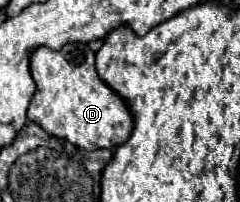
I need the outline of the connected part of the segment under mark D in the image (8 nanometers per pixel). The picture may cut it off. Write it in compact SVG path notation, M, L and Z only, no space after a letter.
M66 44L62 50L36 48L30 56L30 72L36 82L36 92L28 106L28 120L48 134L82 150L114 150L130 138L132 114L124 100L98 78L94 52L88 44Z

